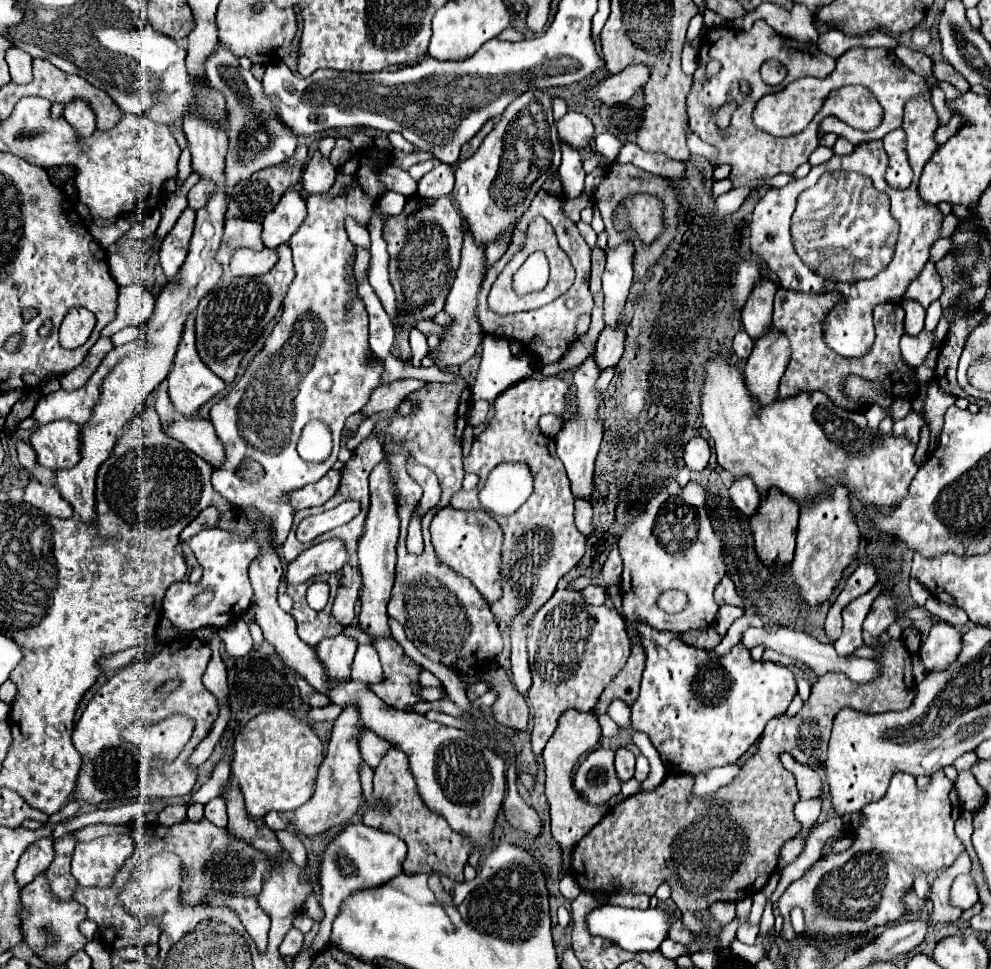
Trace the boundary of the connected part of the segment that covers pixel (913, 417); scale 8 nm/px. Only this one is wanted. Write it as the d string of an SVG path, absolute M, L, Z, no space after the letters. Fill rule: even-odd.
M911 410L905 418L901 418L901 420L895 422L895 430L893 430L893 434L901 434L901 436L905 436L909 442L913 442L913 444L917 446L923 424L925 424L925 422L923 422L923 416L921 416L919 412Z

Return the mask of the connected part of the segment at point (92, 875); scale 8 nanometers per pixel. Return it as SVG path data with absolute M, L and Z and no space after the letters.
M103 836L91 840L87 844L77 844L73 852L71 872L81 886L109 886L115 872L123 866L123 862L133 854L133 838L131 836Z

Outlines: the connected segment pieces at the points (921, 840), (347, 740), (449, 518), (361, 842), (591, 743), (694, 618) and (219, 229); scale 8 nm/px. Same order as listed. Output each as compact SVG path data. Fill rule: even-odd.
M943 770L931 774L931 784L927 786L927 790L919 790L917 786L913 786L913 782L911 782L911 774L895 772L893 778L891 778L891 782L889 782L889 788L887 788L885 796L883 796L881 800L871 802L871 804L867 804L867 806L863 808L865 824L863 824L861 828L853 830L853 846L851 846L849 850L841 852L841 854L829 854L829 856L821 858L819 862L815 862L813 868L807 870L807 874L805 874L803 878L795 880L795 882L785 890L785 894L779 898L779 912L781 912L781 916L785 918L785 924L783 924L783 932L781 932L781 934L787 936L791 942L799 942L801 936L795 936L795 932L793 932L793 928L791 928L791 920L789 920L789 912L791 912L795 906L799 906L799 908L803 910L807 930L813 932L813 934L817 934L817 940L823 940L823 936L827 936L827 938L835 938L835 936L839 936L839 934L843 934L843 936L857 936L857 934L863 934L863 932L873 932L873 930L877 930L877 928L883 928L883 926L887 926L889 922L897 922L897 920L901 920L901 918L903 918L903 902L901 902L901 898L903 898L903 892L907 892L907 888L913 886L913 872L915 872L915 868L923 870L925 874L929 874L929 872L937 872L939 868L949 868L949 866L955 862L955 858L965 850L963 844L959 842L959 838L955 836L955 830L953 830L955 820L959 818L959 812L961 812L961 804L959 804L959 798L957 798L955 786L953 786L951 780L943 774Z
M347 704L341 712L341 716L335 720L333 734L329 740L327 756L323 758L323 764L319 768L317 776L317 790L311 796L307 804L303 804L299 810L295 810L295 820L291 822L291 830L299 834L323 834L339 824L349 824L349 820L361 810L363 804L363 790L359 780L359 768L363 764L363 756L359 752L357 740L359 730L363 730L365 724L359 716L359 710L355 704Z
M453 506L439 508L431 520L431 540L439 560L469 578L489 604L501 596L499 548L503 544L503 532L493 516L485 510L457 510Z
M349 824L337 838L331 840L323 856L321 876L319 876L321 906L325 910L325 918L321 921L319 932L311 946L315 952L321 952L323 948L329 946L332 922L341 912L343 902L351 896L351 892L355 894L357 890L377 888L389 882L391 878L399 876L403 872L401 864L405 860L405 854L407 854L407 846L401 838L397 838L395 834L373 830L365 824Z
M567 712L567 716L563 716L563 720L559 720L559 732L555 732L555 736L551 736L551 740L547 742L545 750L543 750L543 758L545 758L545 766L547 766L547 782L545 782L545 794L551 806L551 832L553 838L557 840L557 844L563 848L563 864L569 866L569 858L573 848L579 844L579 840L583 836L587 836L591 832L591 828L595 824L599 824L599 820L603 820L603 816L609 812L609 804L601 804L599 808L587 804L587 800L583 800L581 796L575 796L575 790L571 788L571 772L573 766L579 758L579 754L589 752L597 746L601 738L601 728L597 722L597 716L593 712Z
M677 482L669 484L657 498L645 504L643 512L635 514L617 546L623 560L623 612L631 622L639 620L657 630L671 632L711 626L719 610L713 600L713 590L725 576L725 564L721 556L721 540L711 528L705 510L705 492L699 484L689 482L685 488ZM665 590L685 592L687 608L679 614L667 614L661 610L657 600Z
M215 192L207 206L197 210L197 220L195 220L195 232L191 238L191 248L189 256L175 278L175 282L169 282L157 302L155 302L155 312L149 318L149 328L145 332L145 340L149 340L147 348L141 350L141 354L129 354L125 360L121 360L113 372L107 374L103 380L101 388L101 398L99 404L95 406L95 416L91 416L91 422L87 422L81 432L83 432L83 460L69 470L55 472L57 476L57 486L59 492L65 496L65 500L75 508L75 514L89 526L95 524L97 512L95 512L95 476L99 466L111 456L111 450L117 442L117 436L121 434L123 426L133 418L135 410L141 408L147 400L147 396L167 378L179 340L183 332L183 324L187 316L197 308L199 300L221 280L223 268L215 260L215 254L221 244L221 234L223 234L223 220L225 220L225 210L227 202L223 192Z

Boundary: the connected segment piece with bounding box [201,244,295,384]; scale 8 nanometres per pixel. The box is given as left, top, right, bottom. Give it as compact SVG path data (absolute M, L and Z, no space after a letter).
M287 244L277 248L279 262L271 272L261 276L261 280L235 280L231 278L229 294L227 294L227 310L201 310L201 360L205 366L231 384L237 376L239 364L245 352L259 340L265 326L277 316L283 296L291 286L293 264L291 264L291 248Z

